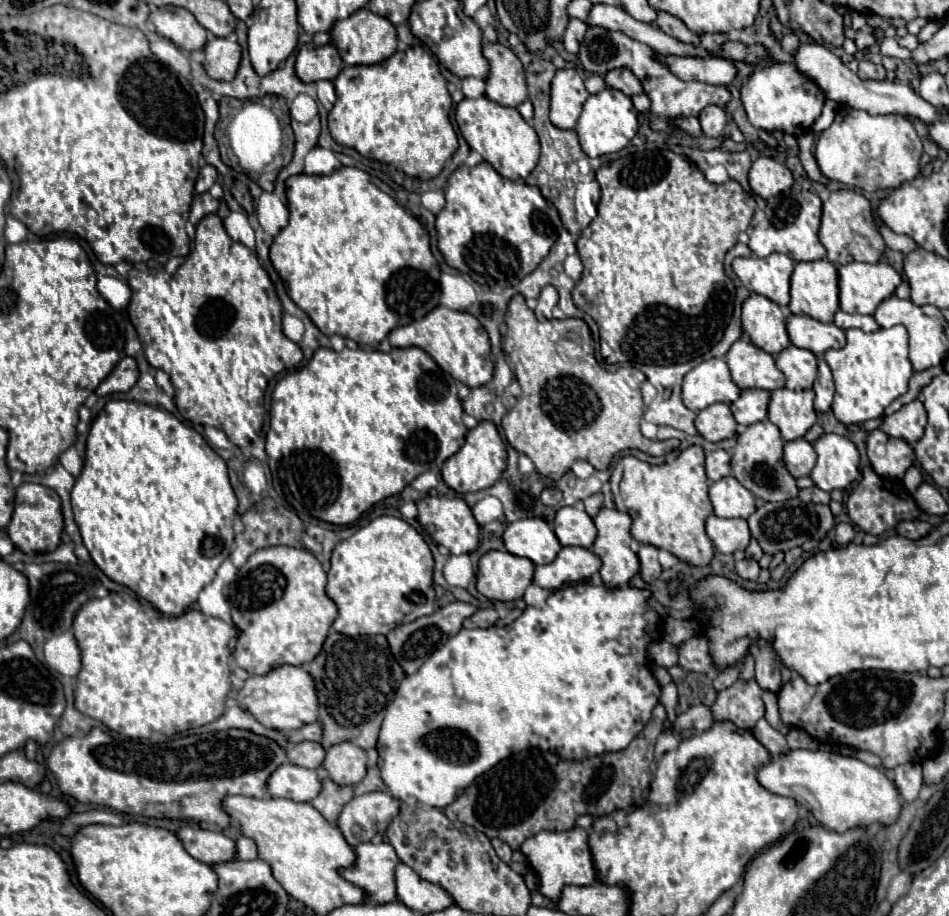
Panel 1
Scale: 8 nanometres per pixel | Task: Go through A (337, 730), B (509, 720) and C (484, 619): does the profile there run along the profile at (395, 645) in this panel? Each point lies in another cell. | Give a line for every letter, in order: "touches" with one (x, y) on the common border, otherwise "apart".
A: touches (394, 657)
B: touches (433, 652)
C: touches (468, 617)

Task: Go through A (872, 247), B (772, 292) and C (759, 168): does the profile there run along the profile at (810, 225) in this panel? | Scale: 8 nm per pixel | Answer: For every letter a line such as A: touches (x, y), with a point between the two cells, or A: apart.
A: touches (819, 228)
B: touches (775, 252)
C: touches (779, 193)

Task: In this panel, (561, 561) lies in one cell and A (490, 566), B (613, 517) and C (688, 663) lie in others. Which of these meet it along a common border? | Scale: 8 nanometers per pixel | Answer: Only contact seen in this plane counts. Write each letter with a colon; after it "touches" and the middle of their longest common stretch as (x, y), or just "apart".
A: touches (533, 574)
B: touches (598, 558)
C: apart

